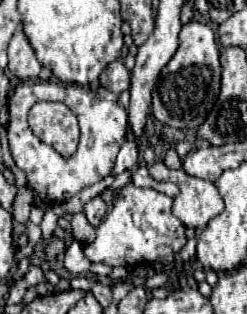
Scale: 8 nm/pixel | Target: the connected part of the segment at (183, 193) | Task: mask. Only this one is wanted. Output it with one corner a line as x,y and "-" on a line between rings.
166,169
166,179
178,185
180,193
174,197
172,213
186,225
186,227
206,227
210,219
214,219
224,209
224,201
212,181
204,181
184,173
182,169

